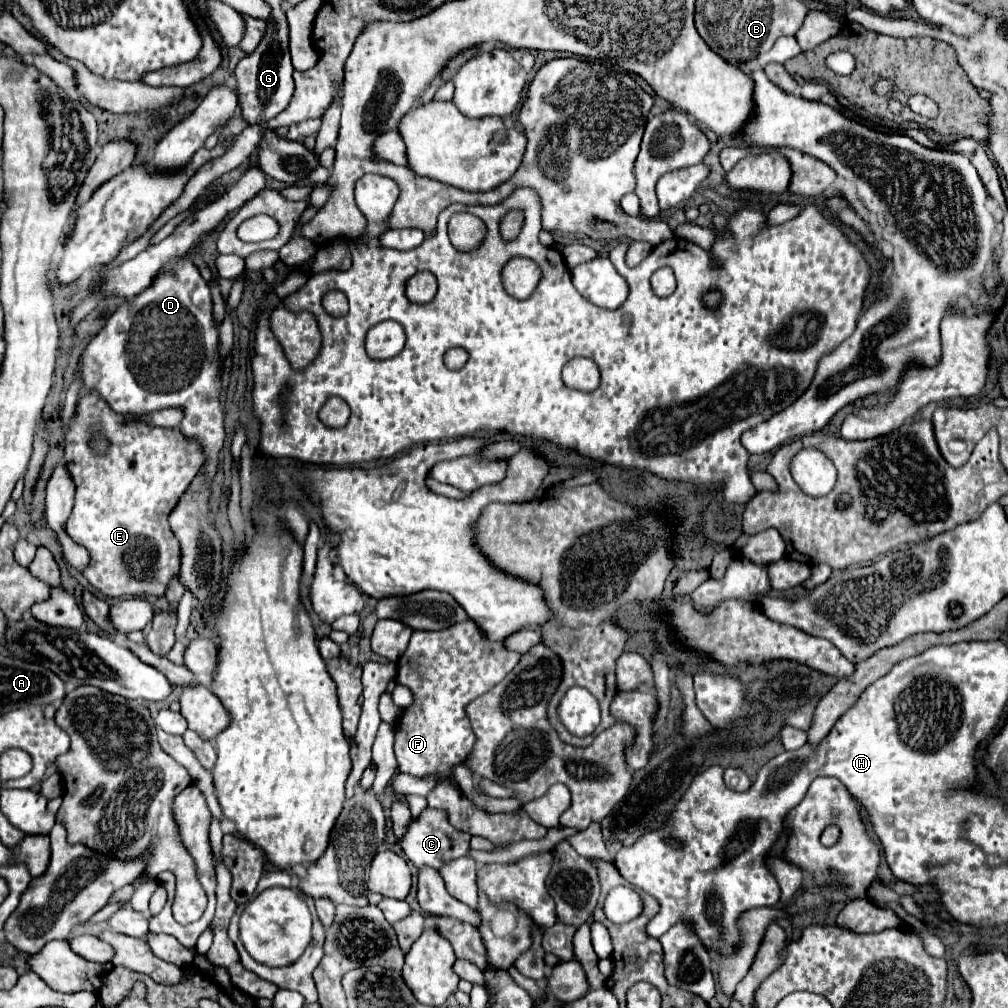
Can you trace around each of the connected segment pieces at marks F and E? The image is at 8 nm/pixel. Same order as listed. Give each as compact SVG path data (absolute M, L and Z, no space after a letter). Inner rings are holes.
M464 620L438 632L414 630L410 644L398 660L396 682L408 686L416 700L396 724L394 752L400 772L412 776L450 776L450 766L462 764L474 744L474 734L464 706L494 688L520 660L518 652L508 652L500 642L488 642L472 620Z
M98 392L78 398L76 412L70 420L70 428L64 438L64 460L76 484L74 510L68 518L68 536L90 552L90 564L84 570L88 582L108 598L144 598L164 596L170 580L180 570L180 544L170 530L168 516L174 510L180 496L190 486L192 478L204 464L204 454L196 440L186 440L180 428L148 426L134 414L116 414ZM96 428L110 438L110 450L106 454L94 454L88 448L88 432Z

